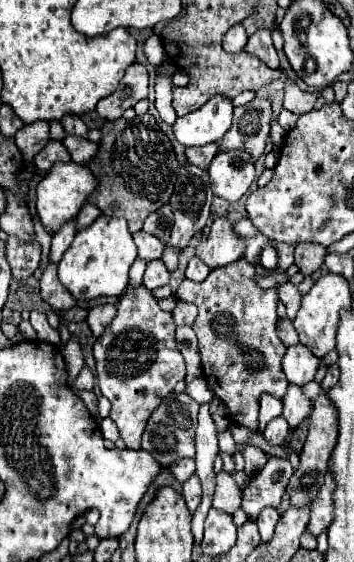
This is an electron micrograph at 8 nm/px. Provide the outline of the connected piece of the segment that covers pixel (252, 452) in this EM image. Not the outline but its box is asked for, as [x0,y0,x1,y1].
[241,446,267,476]

